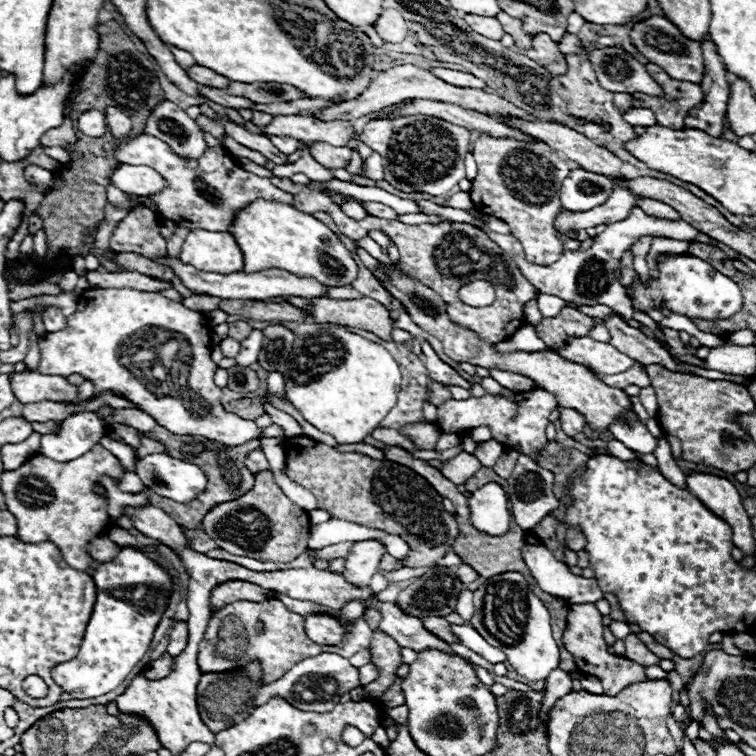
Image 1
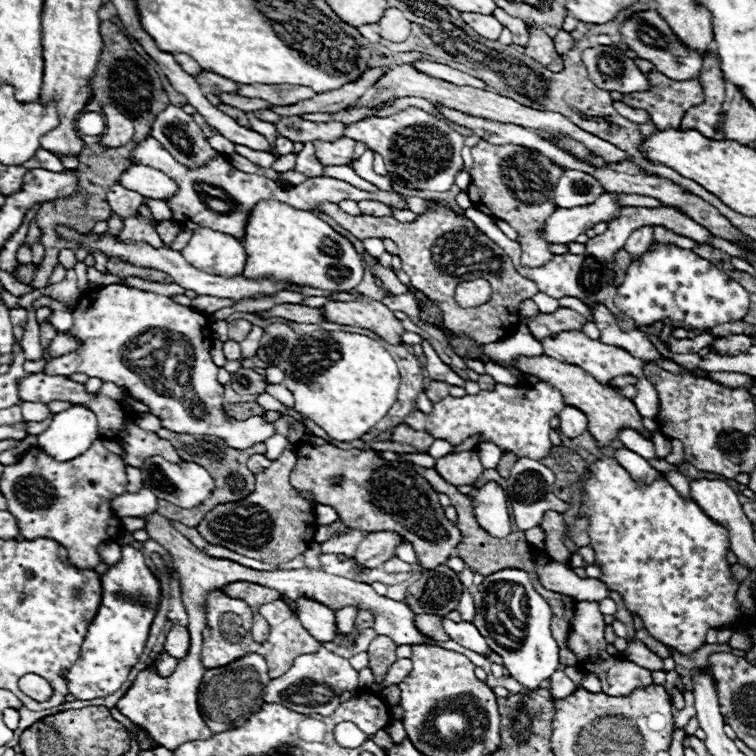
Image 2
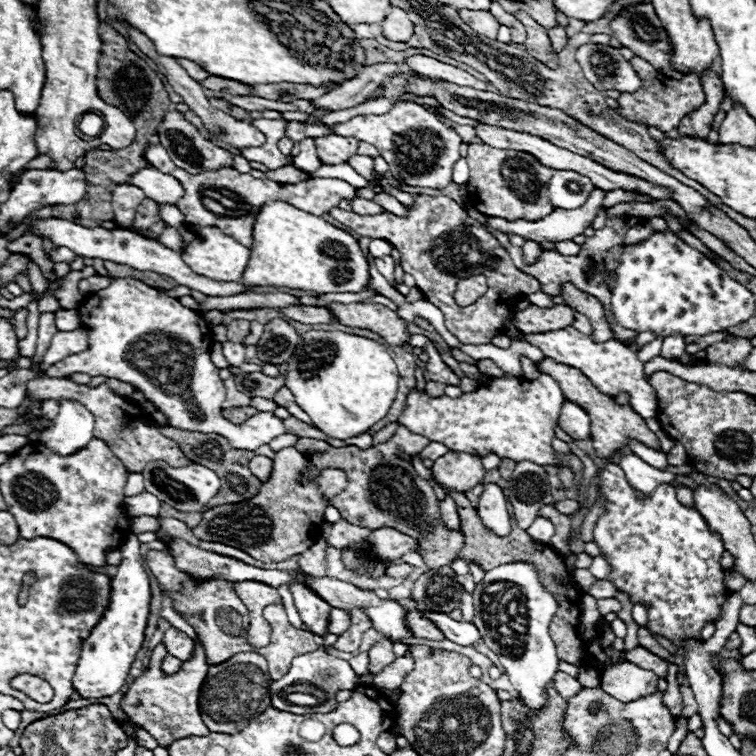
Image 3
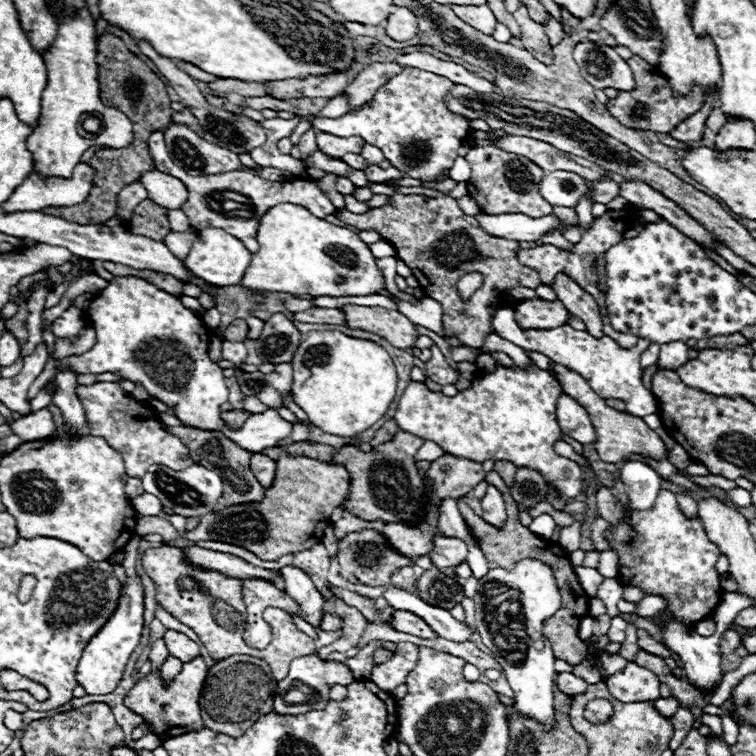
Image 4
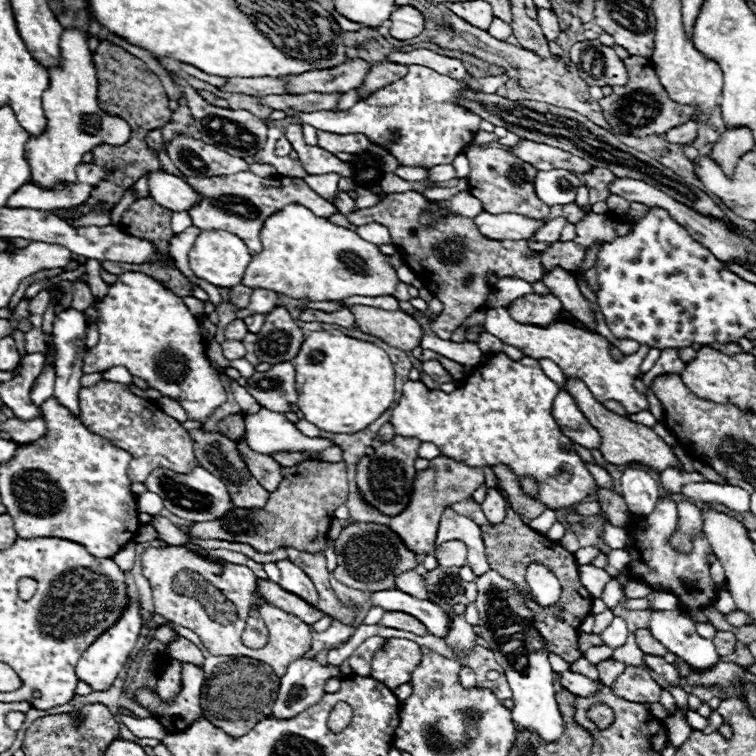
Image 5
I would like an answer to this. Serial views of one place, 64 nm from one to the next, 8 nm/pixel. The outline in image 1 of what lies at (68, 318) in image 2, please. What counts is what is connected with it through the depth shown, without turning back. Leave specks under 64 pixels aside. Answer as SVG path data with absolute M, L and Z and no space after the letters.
M46 308L44 310L44 326L46 326L46 332L58 332L62 328L66 328L68 324L68 318L56 310L56 308Z

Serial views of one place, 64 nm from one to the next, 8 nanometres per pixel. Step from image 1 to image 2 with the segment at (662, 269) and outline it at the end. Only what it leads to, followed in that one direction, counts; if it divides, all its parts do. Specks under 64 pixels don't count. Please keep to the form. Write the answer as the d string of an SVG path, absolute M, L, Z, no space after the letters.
M652 242L638 260L630 260L614 304L634 326L650 328L662 322L670 326L684 324L686 330L702 332L718 324L742 320L750 310L750 294L694 250Z

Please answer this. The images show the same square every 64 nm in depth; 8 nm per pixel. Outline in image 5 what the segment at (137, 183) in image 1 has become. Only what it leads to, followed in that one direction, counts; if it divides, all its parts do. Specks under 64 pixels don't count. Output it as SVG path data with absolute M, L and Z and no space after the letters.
M152 172L148 180L148 190L150 196L158 200L158 204L174 212L188 212L202 200L188 182L184 182L180 176L172 176L166 172Z

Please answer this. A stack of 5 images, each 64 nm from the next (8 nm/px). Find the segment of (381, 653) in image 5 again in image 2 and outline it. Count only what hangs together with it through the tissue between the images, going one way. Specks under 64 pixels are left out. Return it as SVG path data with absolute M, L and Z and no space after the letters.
M400 658L400 660L396 660L396 662L388 668L388 672L386 672L386 676L384 676L384 688L386 688L386 686L392 686L392 684L400 684L410 670L412 670L412 660L410 660L410 658Z

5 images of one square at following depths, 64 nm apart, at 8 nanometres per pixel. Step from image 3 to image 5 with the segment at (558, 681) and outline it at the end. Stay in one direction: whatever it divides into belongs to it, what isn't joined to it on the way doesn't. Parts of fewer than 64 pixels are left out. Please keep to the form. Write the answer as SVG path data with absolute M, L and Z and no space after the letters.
M568 670L568 672L562 674L560 686L566 688L566 690L570 690L570 692L574 692L576 696L586 698L586 696L598 694L598 690L600 690L602 684L600 684L600 680L590 680L584 674L576 674L576 672L570 672Z

